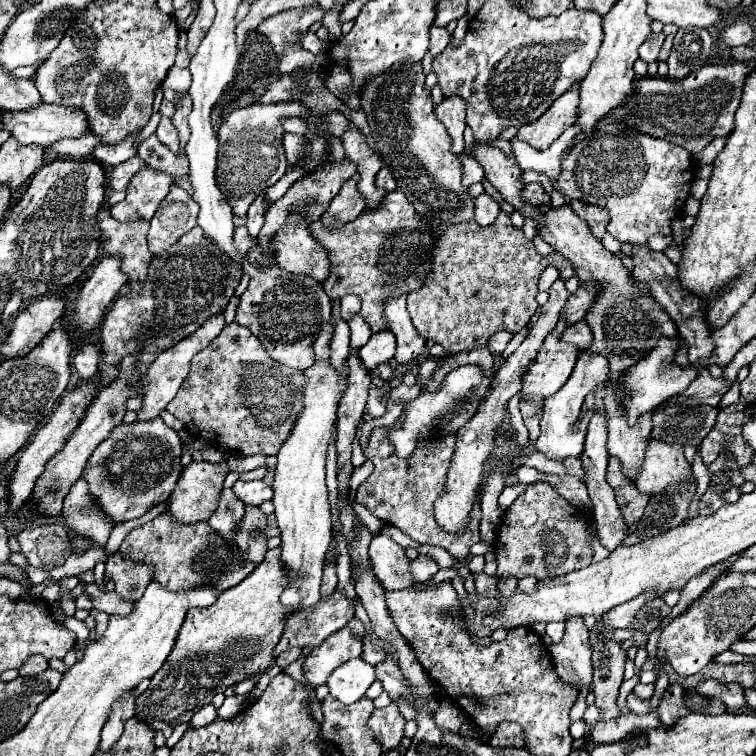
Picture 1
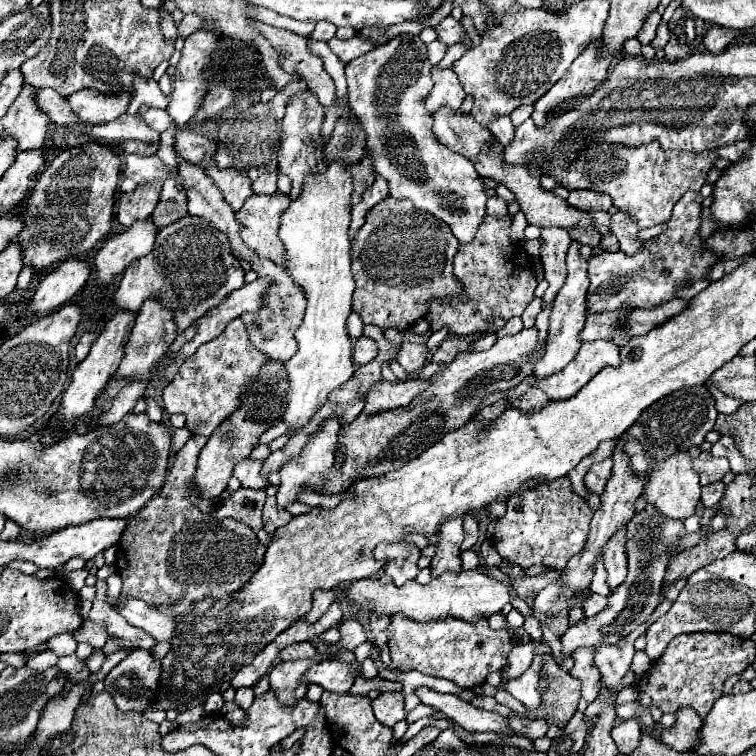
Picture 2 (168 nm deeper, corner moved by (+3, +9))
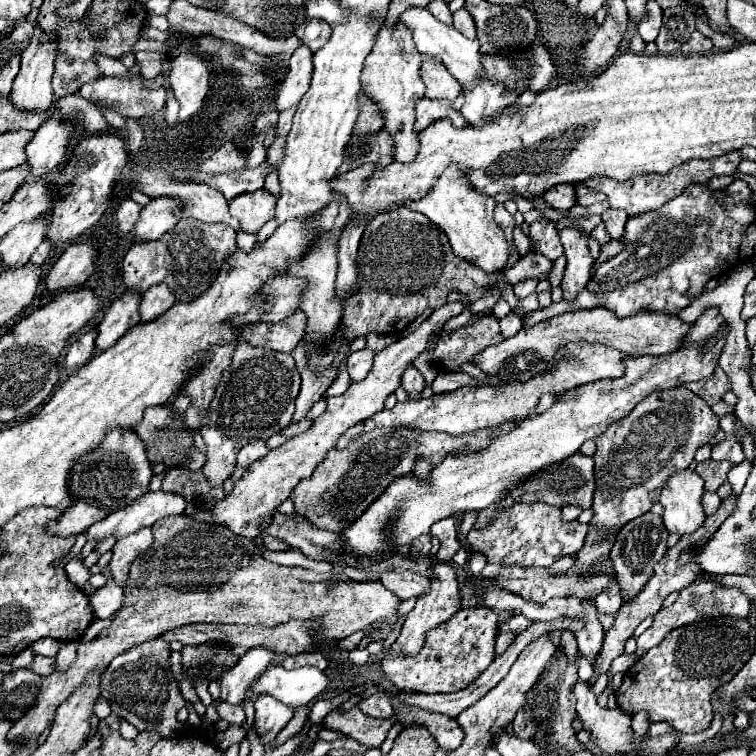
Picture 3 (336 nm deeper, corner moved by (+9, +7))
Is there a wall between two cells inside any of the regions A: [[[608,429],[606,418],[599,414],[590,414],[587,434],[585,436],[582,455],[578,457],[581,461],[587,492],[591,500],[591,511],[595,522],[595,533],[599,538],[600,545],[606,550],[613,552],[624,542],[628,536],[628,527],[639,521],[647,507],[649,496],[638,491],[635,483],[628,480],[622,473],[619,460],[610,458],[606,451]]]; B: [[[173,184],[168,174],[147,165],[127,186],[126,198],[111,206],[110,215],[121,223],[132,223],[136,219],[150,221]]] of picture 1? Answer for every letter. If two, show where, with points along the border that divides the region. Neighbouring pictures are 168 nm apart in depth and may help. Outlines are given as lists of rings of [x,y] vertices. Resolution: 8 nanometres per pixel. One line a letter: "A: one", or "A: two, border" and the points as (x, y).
A: two, border (610, 458), (604, 477), (628, 525)
B: one

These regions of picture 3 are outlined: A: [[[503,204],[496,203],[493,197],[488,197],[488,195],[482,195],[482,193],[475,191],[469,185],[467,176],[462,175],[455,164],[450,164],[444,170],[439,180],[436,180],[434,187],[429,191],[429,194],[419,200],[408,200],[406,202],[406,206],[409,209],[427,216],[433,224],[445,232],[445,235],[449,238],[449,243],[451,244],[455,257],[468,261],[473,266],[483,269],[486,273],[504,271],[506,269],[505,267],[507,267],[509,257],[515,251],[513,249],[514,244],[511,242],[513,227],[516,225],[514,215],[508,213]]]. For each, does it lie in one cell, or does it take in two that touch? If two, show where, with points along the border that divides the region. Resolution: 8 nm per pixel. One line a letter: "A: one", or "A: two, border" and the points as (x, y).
A: two, border (497, 203), (493, 209), (494, 222), (510, 241)

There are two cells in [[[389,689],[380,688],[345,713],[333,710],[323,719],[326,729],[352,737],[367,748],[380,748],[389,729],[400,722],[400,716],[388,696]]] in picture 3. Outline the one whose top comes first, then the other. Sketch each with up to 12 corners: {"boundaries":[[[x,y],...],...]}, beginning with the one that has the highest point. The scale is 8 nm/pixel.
{"boundaries":[[[380,688],[358,704],[368,717],[386,719],[395,709],[389,689]],[[359,706],[333,710],[323,719],[326,729],[352,737],[367,748],[380,748],[398,712],[379,719]]]}

